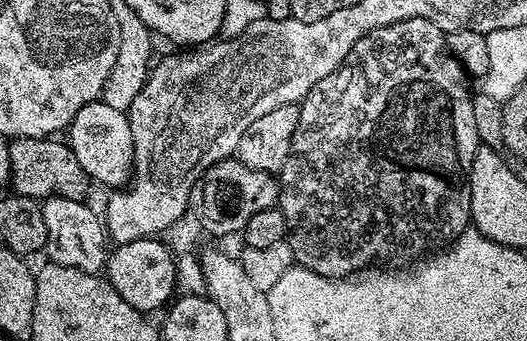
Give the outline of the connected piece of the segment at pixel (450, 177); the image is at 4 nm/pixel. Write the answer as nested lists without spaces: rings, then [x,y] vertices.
[[[411,17],[383,25],[369,31],[347,53],[341,66],[335,69],[299,106],[299,125],[295,125],[295,137],[291,137],[291,153],[279,172],[279,206],[285,218],[285,230],[289,248],[293,250],[296,266],[306,267],[311,273],[319,273],[328,279],[343,279],[368,266],[376,255],[389,255],[396,247],[414,247],[417,251],[425,250],[429,243],[448,244],[456,240],[463,231],[471,227],[471,189],[469,188],[469,170],[477,156],[479,140],[475,129],[474,92],[469,91],[470,80],[461,67],[461,62],[454,57],[445,40],[446,32],[423,17]]]

